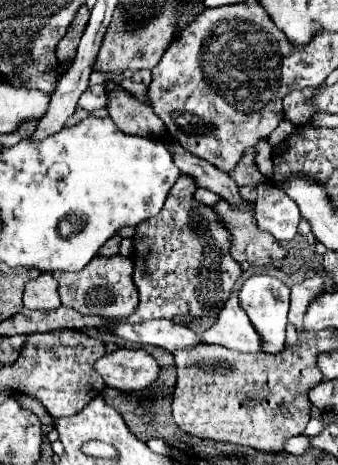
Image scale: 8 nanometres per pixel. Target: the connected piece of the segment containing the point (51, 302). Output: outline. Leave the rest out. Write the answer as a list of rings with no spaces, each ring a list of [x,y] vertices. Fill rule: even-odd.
[[[41,274],[39,278],[25,284],[23,304],[29,310],[53,310],[57,308],[57,282],[51,274]]]

